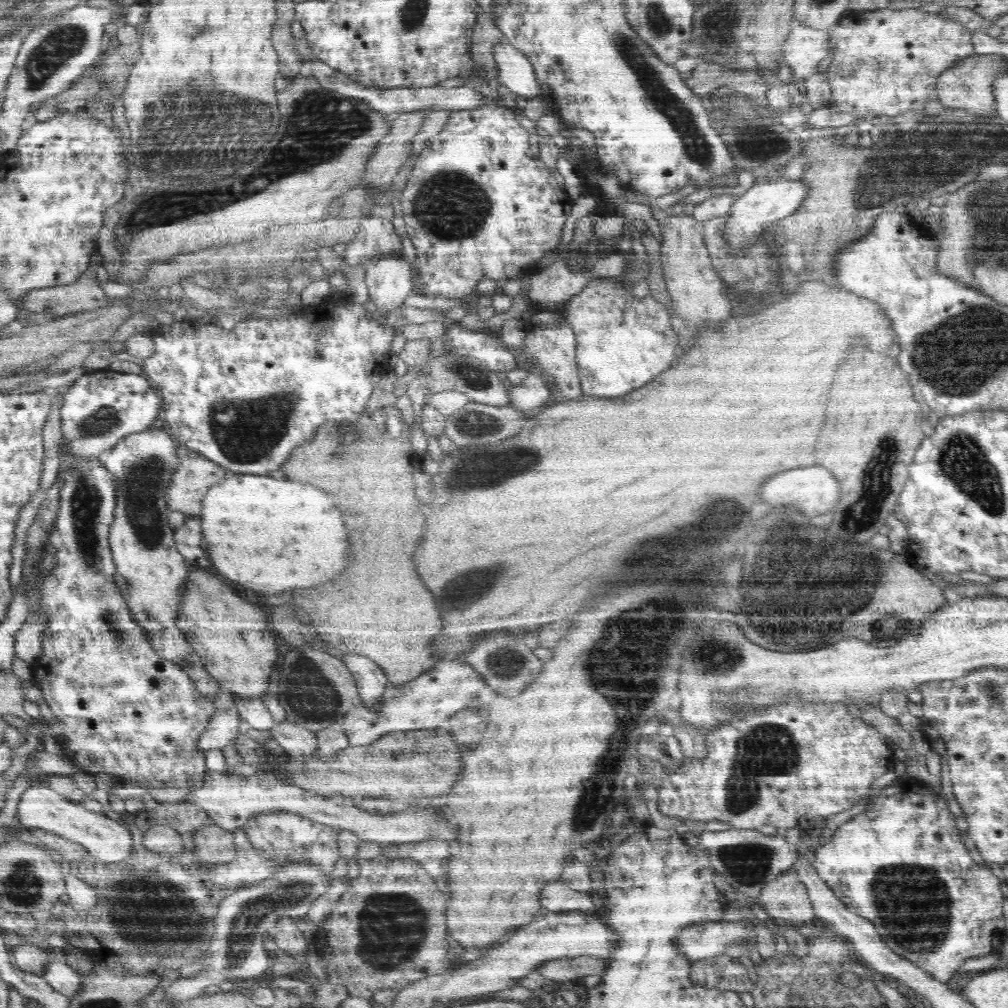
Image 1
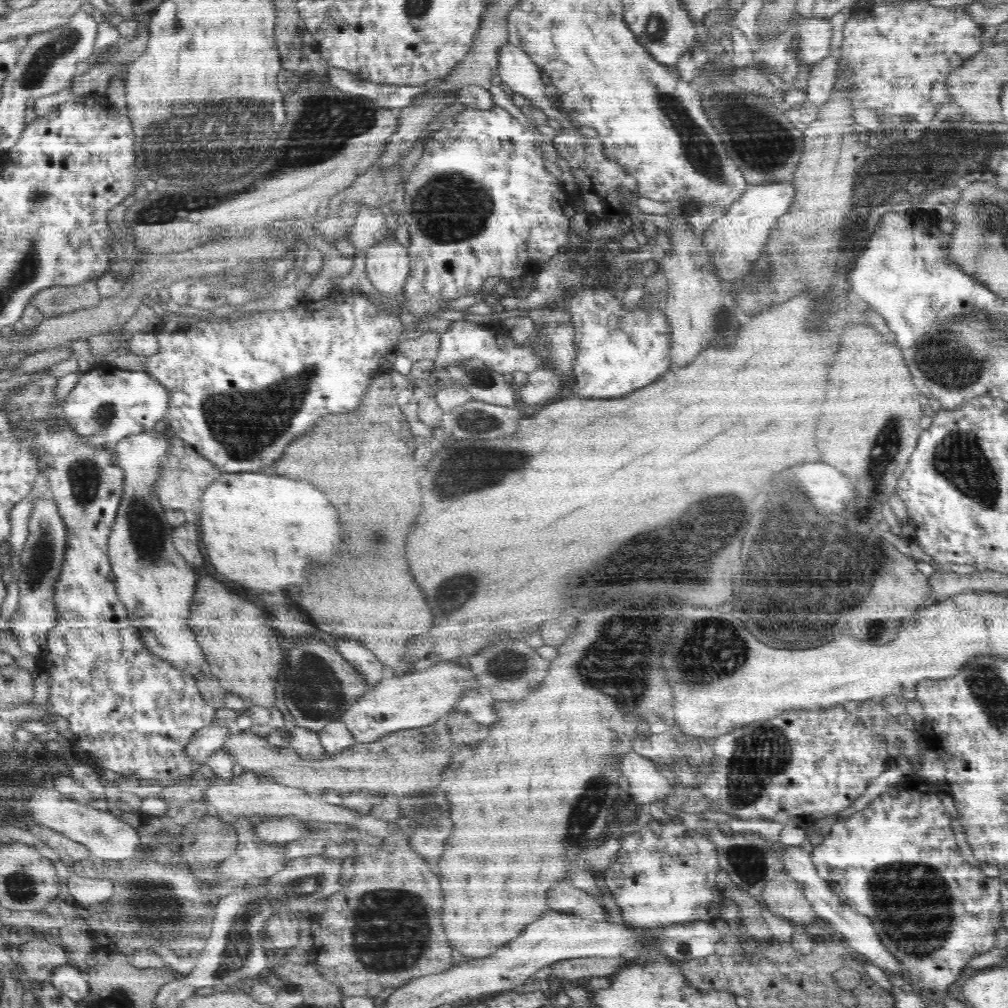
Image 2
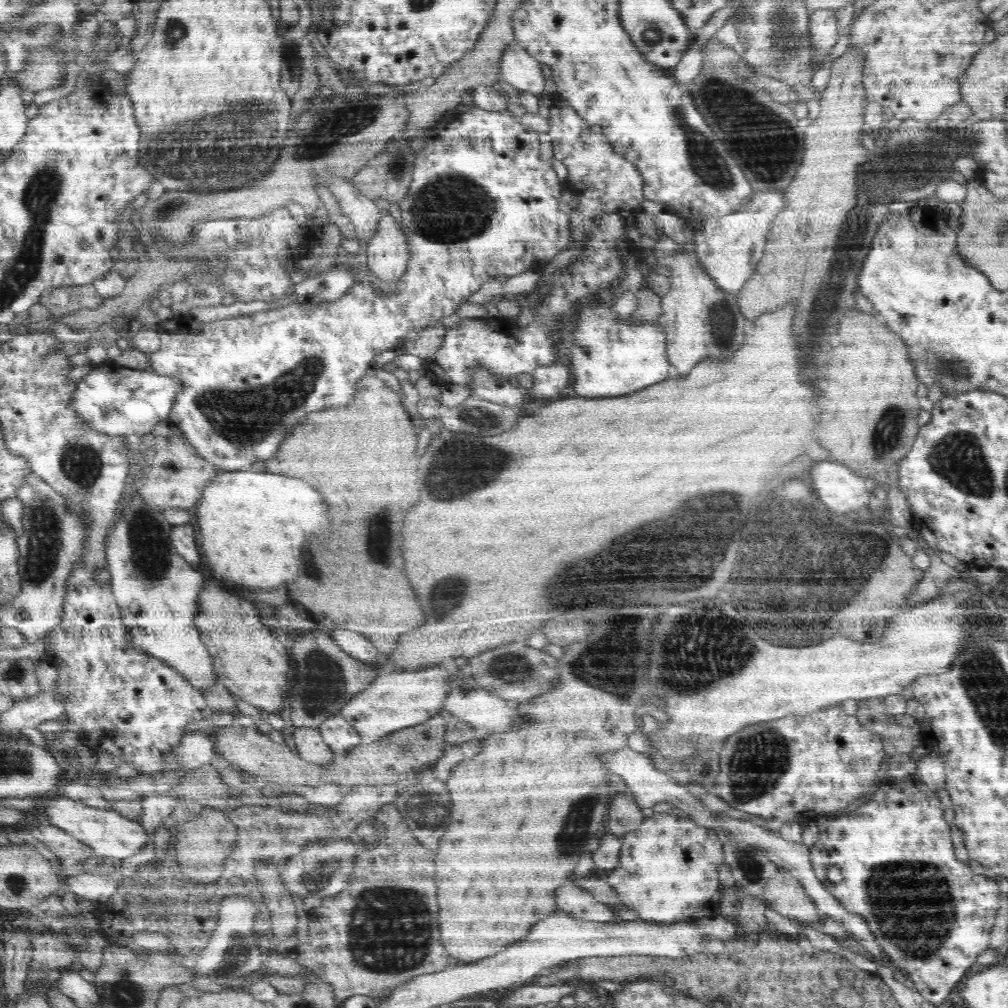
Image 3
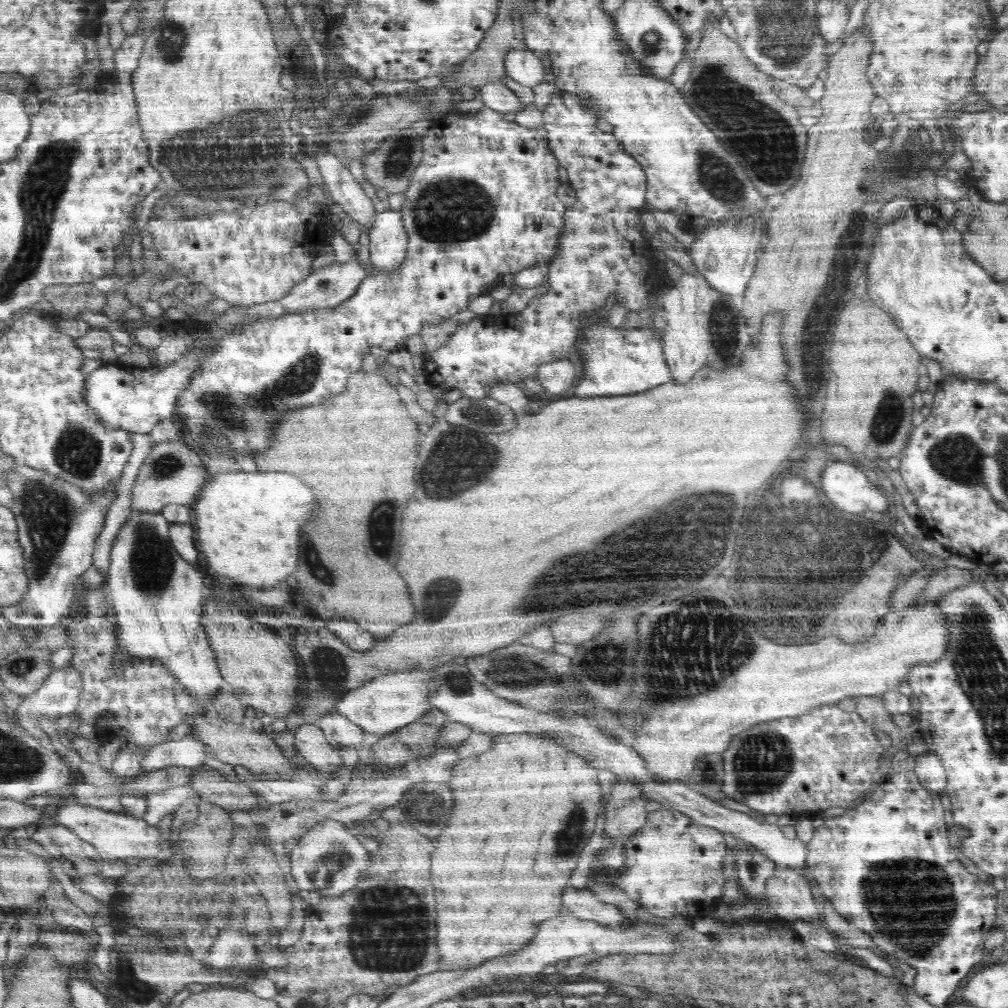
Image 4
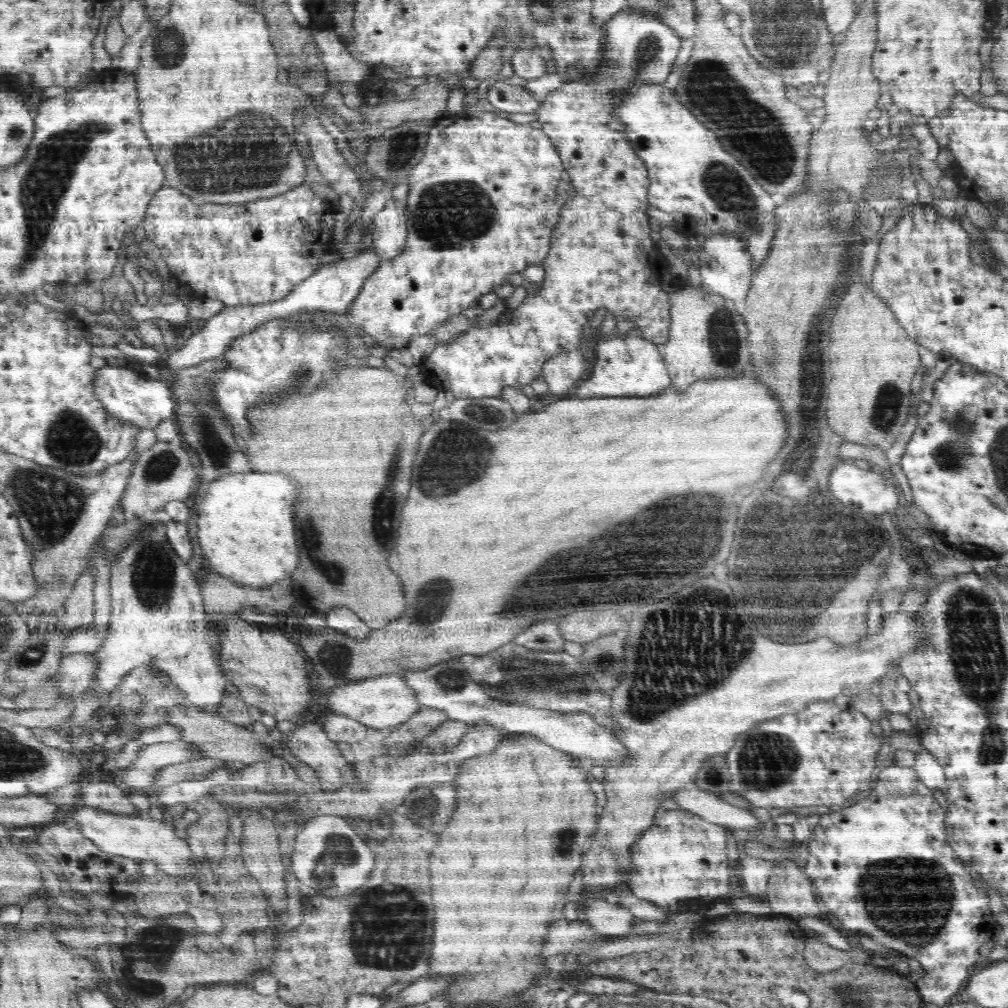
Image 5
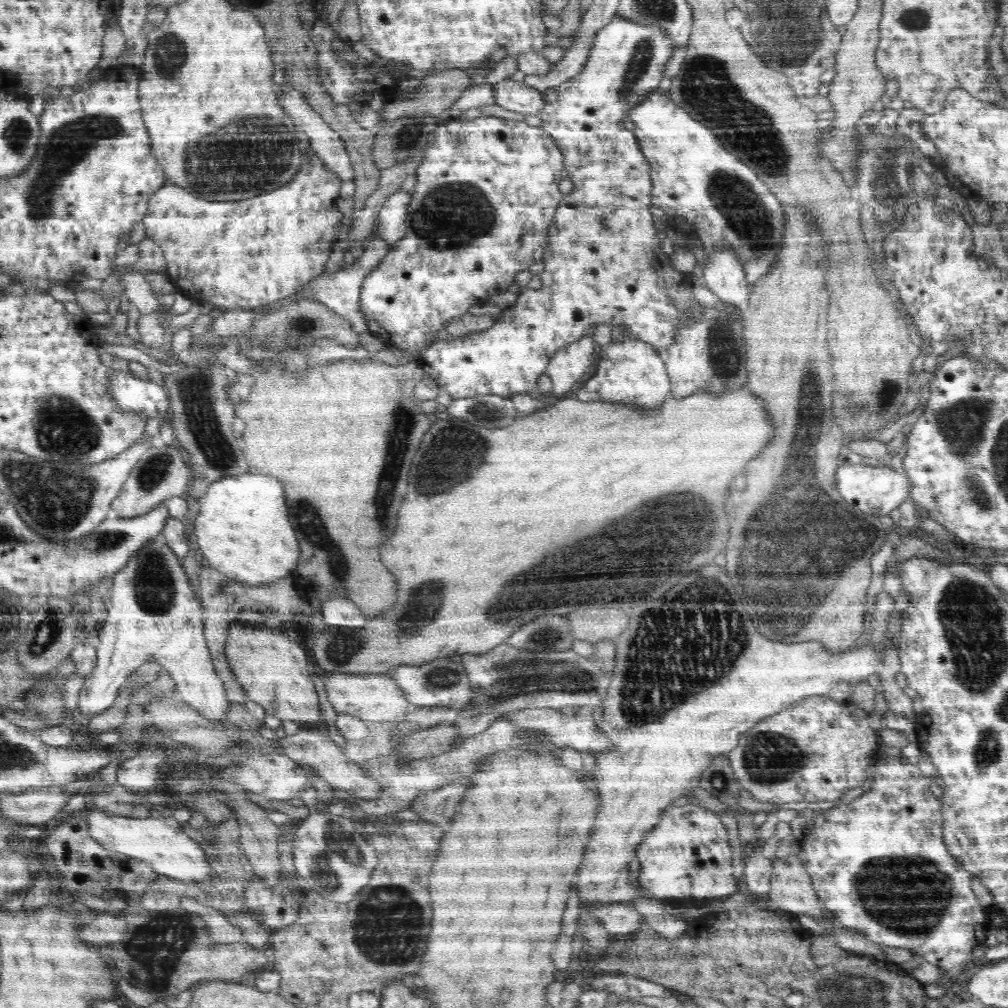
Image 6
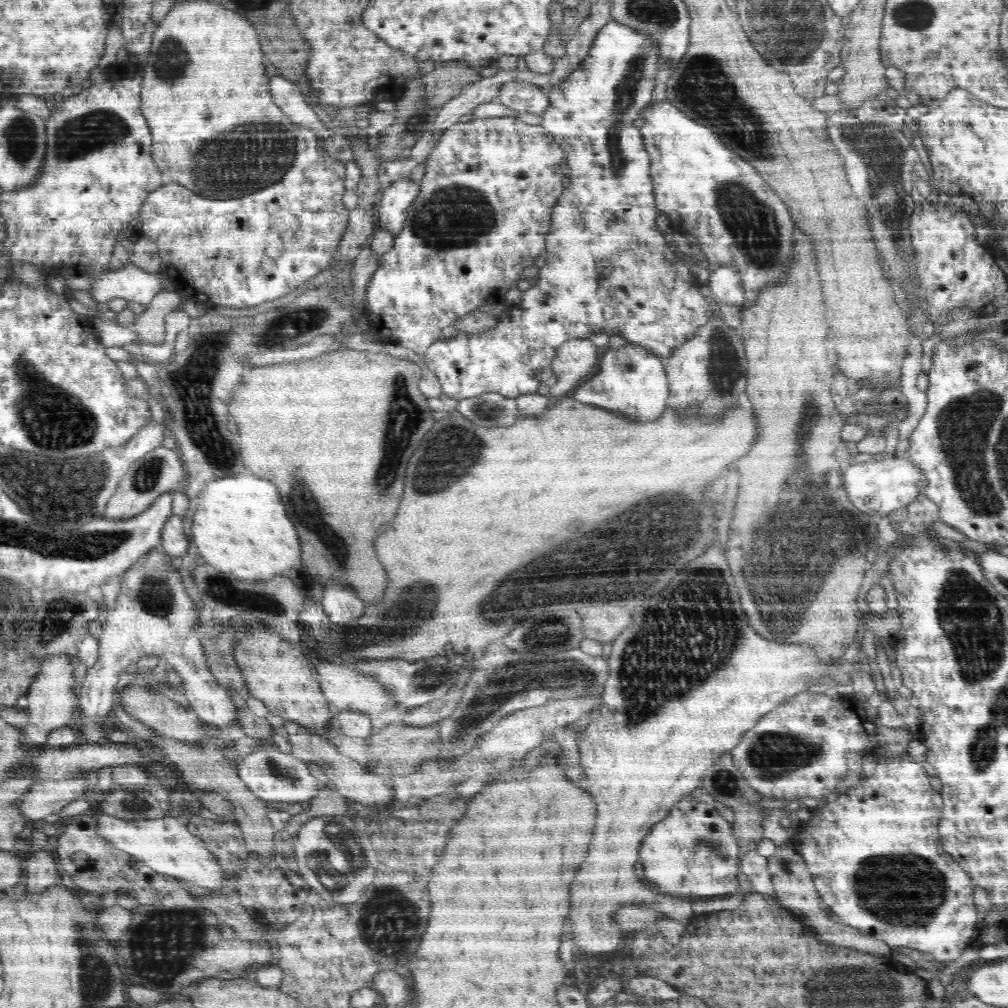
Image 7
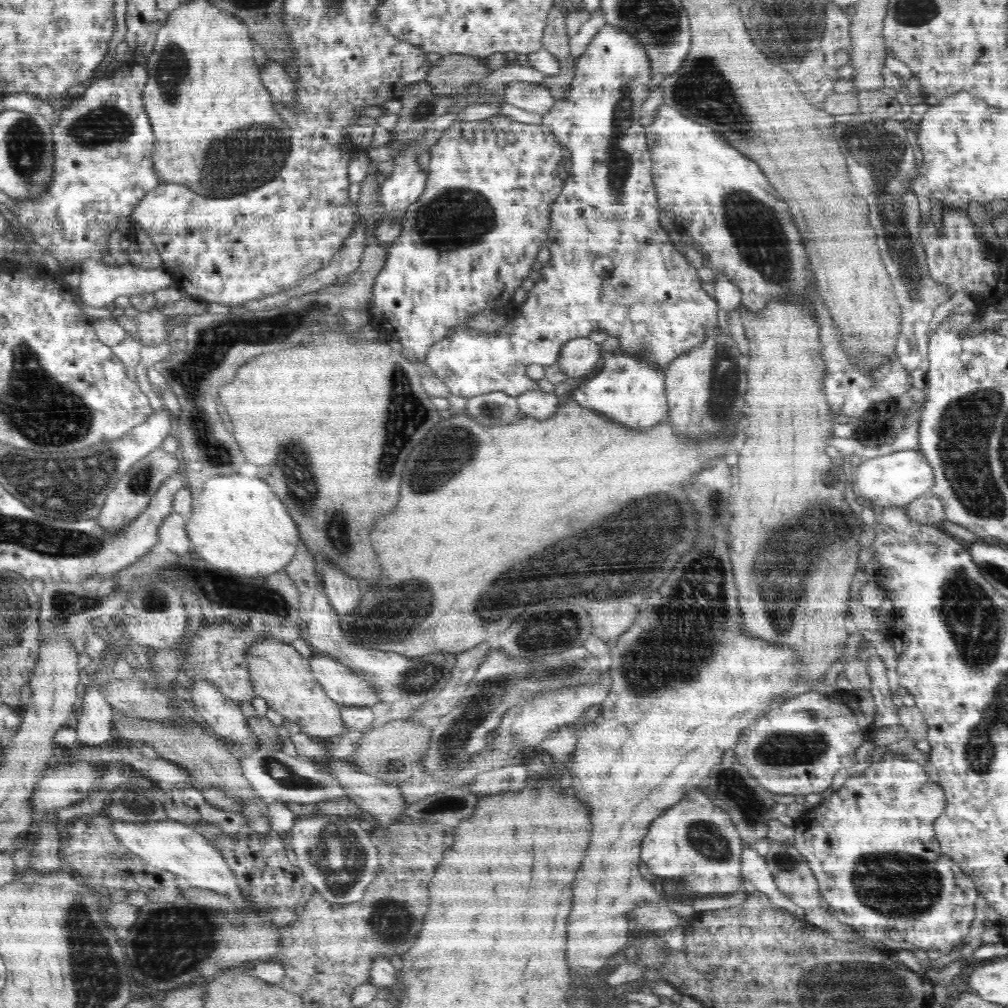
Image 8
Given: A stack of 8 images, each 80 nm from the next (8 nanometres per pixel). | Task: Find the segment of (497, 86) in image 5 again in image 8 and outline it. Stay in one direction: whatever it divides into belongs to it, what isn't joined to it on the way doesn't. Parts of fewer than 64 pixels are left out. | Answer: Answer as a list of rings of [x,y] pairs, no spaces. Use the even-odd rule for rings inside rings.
[[[511,82],[504,86],[502,102],[543,115],[553,107],[555,98],[542,83]]]

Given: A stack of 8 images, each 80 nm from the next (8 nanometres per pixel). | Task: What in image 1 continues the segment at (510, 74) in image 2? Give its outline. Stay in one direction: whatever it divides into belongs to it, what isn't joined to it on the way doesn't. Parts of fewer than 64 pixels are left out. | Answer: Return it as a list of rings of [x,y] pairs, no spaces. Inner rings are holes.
[[[502,40],[493,46],[493,57],[497,64],[497,80],[515,94],[539,97],[541,84],[536,78],[533,64],[525,54]]]

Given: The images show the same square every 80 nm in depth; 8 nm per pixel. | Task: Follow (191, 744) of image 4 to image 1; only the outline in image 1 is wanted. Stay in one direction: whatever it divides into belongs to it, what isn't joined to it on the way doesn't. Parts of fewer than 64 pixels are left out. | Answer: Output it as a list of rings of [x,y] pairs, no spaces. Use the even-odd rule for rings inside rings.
[[[236,708],[217,710],[207,729],[200,734],[198,747],[204,752],[206,750],[221,750],[239,737],[240,722],[241,717]]]

